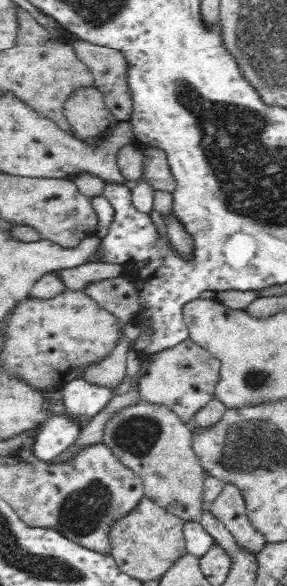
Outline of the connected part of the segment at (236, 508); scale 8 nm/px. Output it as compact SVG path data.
M226 483L220 496L208 503L207 508L222 521L228 533L234 537L236 545L247 550L247 554L258 557L267 541L248 520L243 493L236 485Z

